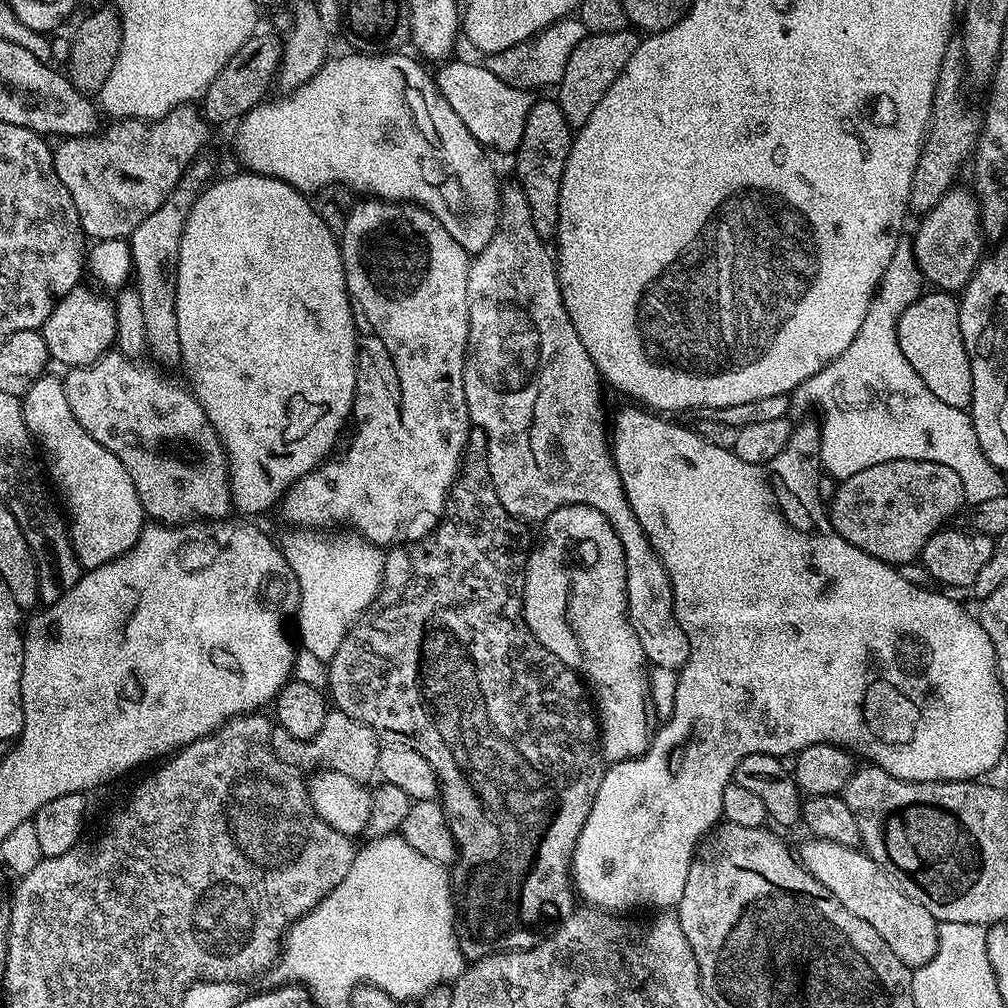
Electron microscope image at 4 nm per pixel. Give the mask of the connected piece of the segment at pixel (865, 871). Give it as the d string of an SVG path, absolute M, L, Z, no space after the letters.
M808 838L808 841L801 846L800 852L798 851L798 859L815 880L822 882L822 886L826 886L826 890L830 890L830 894L834 894L834 898L838 898L838 902L842 902L842 906L846 906L846 910L850 910L850 914L858 914L858 918L862 918L862 922L870 922L870 926L874 926L874 930L878 930L878 934L882 934L886 946L890 946L890 950L894 950L894 954L900 961L909 966L926 963L936 952L938 920L936 921L932 917L933 909L919 899L913 898L905 889L897 888L888 873L877 866L867 852L863 850L855 852L852 848L855 847L839 840Z

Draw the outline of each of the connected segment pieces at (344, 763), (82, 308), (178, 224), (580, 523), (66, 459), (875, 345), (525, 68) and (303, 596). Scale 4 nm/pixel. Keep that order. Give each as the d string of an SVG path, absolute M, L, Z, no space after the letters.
M339 710L329 711L326 722L322 722L322 730L314 734L309 740L294 738L294 734L286 734L278 726L273 727L270 738L272 753L279 760L286 762L294 770L323 770L346 774L346 778L354 778L361 782L368 782L371 776L377 775L376 763L380 753L380 744L376 732L370 726L350 718Z
M77 286L57 302L42 331L48 355L55 363L57 360L68 368L93 364L116 343L115 306L109 297L95 296L84 286Z
M204 159L193 160L192 165L182 174L178 186L174 186L174 190L170 190L166 202L162 202L162 206L158 206L158 210L154 210L154 214L142 218L142 222L138 222L138 226L132 231L130 237L134 287L142 300L143 323L146 326L146 338L148 339L147 351L156 360L174 360L174 362L180 360L178 310L176 309L176 267L180 261L180 243L182 242L182 234L186 230L186 222L190 218L190 210L194 210L194 202L213 179L213 161L211 164L210 161Z
M567 504L558 510L554 510L542 522L544 528L540 532L540 541L536 549L529 551L524 566L524 620L528 623L528 629L536 636L537 642L546 646L550 654L554 654L563 664L576 671L590 689L591 699L594 701L595 711L598 713L598 740L602 745L602 756L605 761L631 760L633 756L640 756L648 751L650 728L648 732L648 716L650 717L650 701L648 699L648 674L649 665L644 659L642 642L638 642L638 634L634 634L634 626L628 617L628 591L626 590L626 566L624 565L624 551L618 534L610 526L610 522L598 510L594 510L585 504Z
M45 374L37 378L30 390L24 393L22 403L28 431L32 433L35 443L48 451L46 472L50 480L52 475L51 483L54 488L56 483L56 488L64 499L63 511L66 513L68 534L72 539L72 552L81 569L91 570L117 560L136 545L140 529L146 524L144 505L140 503L134 490L134 482L130 482L130 474L126 474L126 466L122 466L122 462L118 462L118 458L114 458L114 454L110 454L106 446L94 442L94 438L90 438L90 434L86 434L82 426L78 426L78 418L74 418L74 410L70 410L70 402L66 402L64 382L59 375Z
M897 243L890 266L886 266L866 310L866 318L862 318L862 326L854 334L854 342L810 381L811 387L816 387L816 400L824 411L824 417L818 420L818 464L833 476L833 481L839 482L858 474L858 470L866 470L866 466L891 460L938 462L950 466L962 478L964 499L975 506L1005 495L1005 473L985 458L971 415L963 408L946 406L942 398L934 398L926 382L918 378L914 366L906 362L902 346L898 346L900 316L925 288L926 281L911 243Z
M579 18L555 20L527 46L507 48L489 55L486 65L498 79L511 87L539 90L543 84L556 86L559 85L562 74L566 74L566 62L570 62L570 54L574 54L578 42L582 42L585 35L585 26Z
M288 531L292 532L285 534L282 551L296 576L300 640L304 643L304 649L301 647L296 654L300 660L300 674L296 679L324 690L328 687L326 662L332 660L338 646L342 646L348 629L373 607L372 599L379 597L384 579L384 556L376 553L379 551L375 545L360 538L349 544L327 544L316 537L319 535L315 531Z

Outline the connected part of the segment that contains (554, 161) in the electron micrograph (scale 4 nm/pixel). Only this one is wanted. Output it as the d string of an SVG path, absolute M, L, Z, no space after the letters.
M537 99L526 118L525 132L522 134L520 147L514 153L517 176L515 179L526 194L534 230L545 242L551 241L558 230L560 183L566 166L566 158L572 149L573 139L573 129L568 127L559 103L555 99Z

